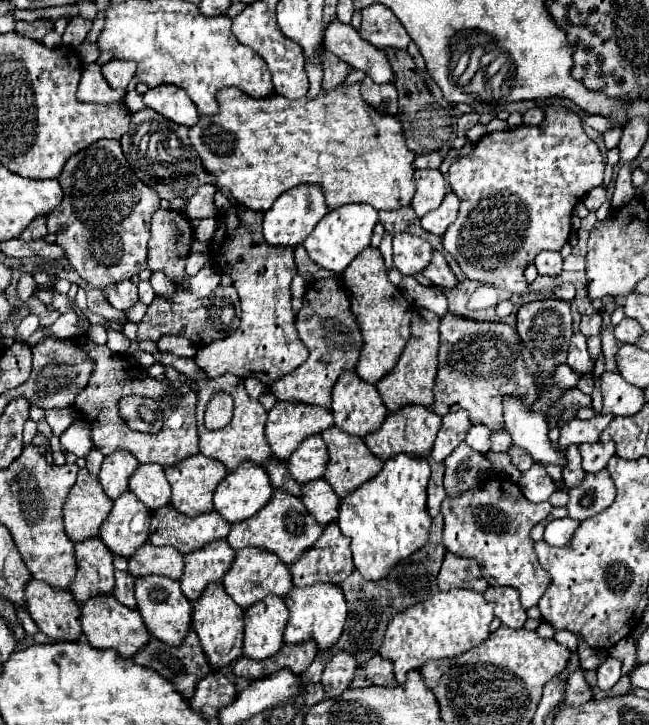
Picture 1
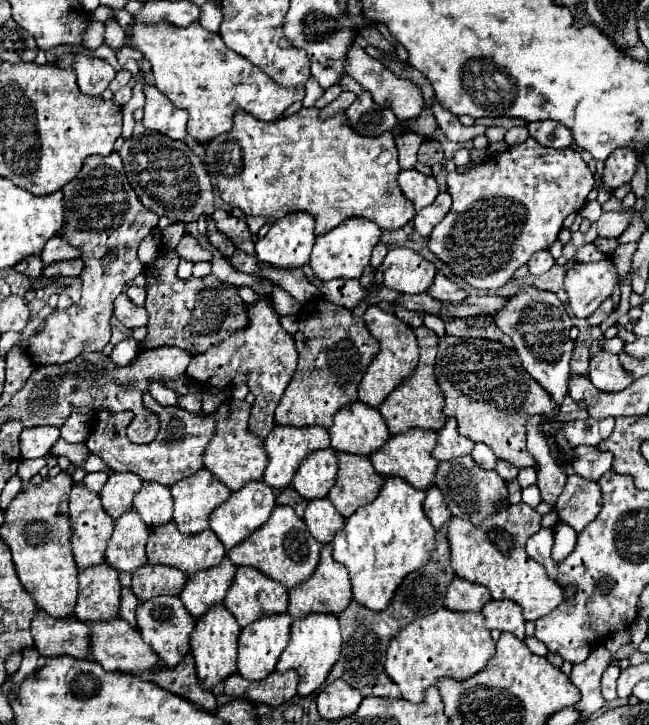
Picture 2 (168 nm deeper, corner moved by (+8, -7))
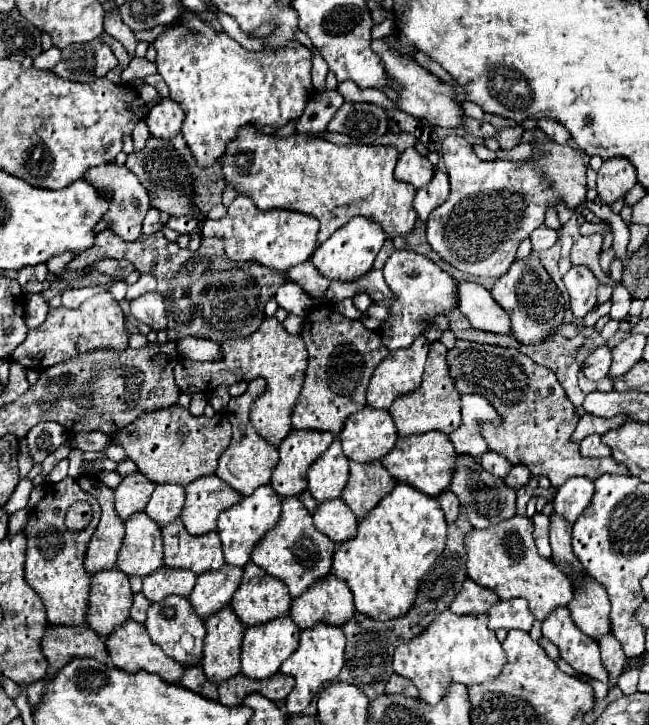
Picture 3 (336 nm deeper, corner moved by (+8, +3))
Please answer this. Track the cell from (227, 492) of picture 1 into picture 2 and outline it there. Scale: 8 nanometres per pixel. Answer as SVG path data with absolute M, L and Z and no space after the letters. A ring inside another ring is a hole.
M262 480L248 482L242 490L238 490L238 494L232 494L228 502L218 506L218 510L210 514L210 530L218 536L218 540L224 544L226 550L232 550L234 546L242 544L254 530L266 524L274 508L276 508L276 492L270 486L266 486Z

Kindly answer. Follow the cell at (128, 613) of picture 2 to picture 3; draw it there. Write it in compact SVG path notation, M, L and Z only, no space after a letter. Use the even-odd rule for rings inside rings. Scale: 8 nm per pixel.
M142 592L134 594L132 600L132 608L130 608L130 618L136 622L144 622L146 620L146 610L150 606L150 600L146 600L146 596Z

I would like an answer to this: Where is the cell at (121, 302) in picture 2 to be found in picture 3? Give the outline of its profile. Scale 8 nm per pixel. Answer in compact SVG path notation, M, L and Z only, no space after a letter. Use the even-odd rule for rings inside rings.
M148 292L140 298L130 300L130 312L136 320L148 324L152 330L166 328L166 308L158 292Z

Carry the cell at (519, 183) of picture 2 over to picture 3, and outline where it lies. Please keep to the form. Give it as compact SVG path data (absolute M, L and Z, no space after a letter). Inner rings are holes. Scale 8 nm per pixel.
M534 128L532 134L534 134L534 142L530 142L532 158L502 164L498 164L498 160L492 162L480 160L472 152L472 144L462 136L454 134L442 142L442 160L450 176L450 196L442 206L432 210L426 224L426 234L432 250L438 252L442 260L452 264L460 272L472 276L494 276L494 278L506 274L516 258L520 242L526 240L532 230L544 224L546 210L550 206L556 208L558 202L564 202L568 208L576 210L586 202L586 162L582 152L570 148L568 144L554 144L554 140L544 136L540 128Z

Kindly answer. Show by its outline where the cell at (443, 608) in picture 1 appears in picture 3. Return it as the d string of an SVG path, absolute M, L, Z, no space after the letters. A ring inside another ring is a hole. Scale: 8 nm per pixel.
M450 610L436 614L436 618L420 636L406 644L400 644L392 660L394 672L412 680L420 692L420 700L428 704L436 704L444 696L446 686L452 682L462 682L470 686L492 680L500 674L504 662L504 650L494 630L488 628L486 614L458 616Z

